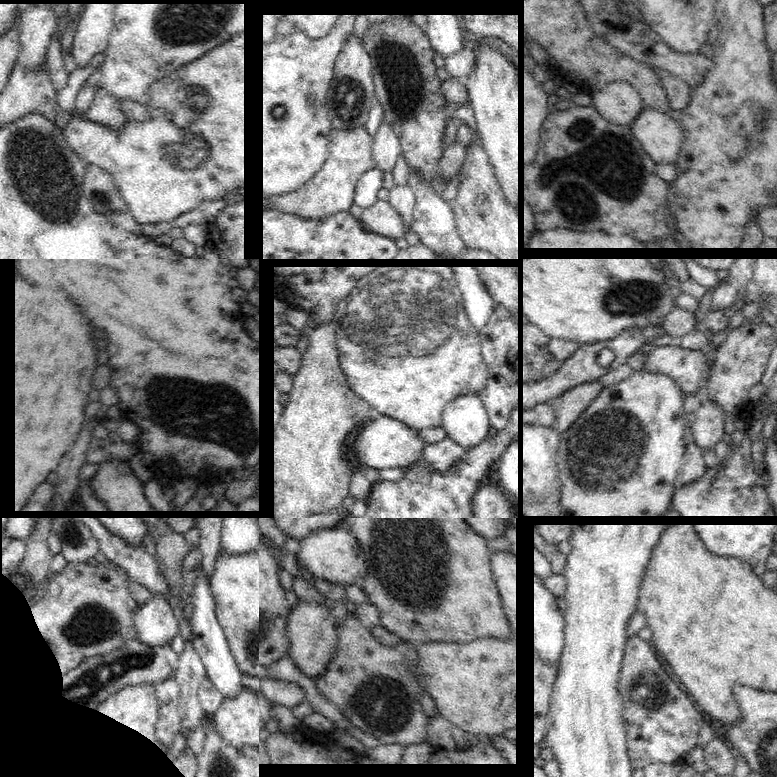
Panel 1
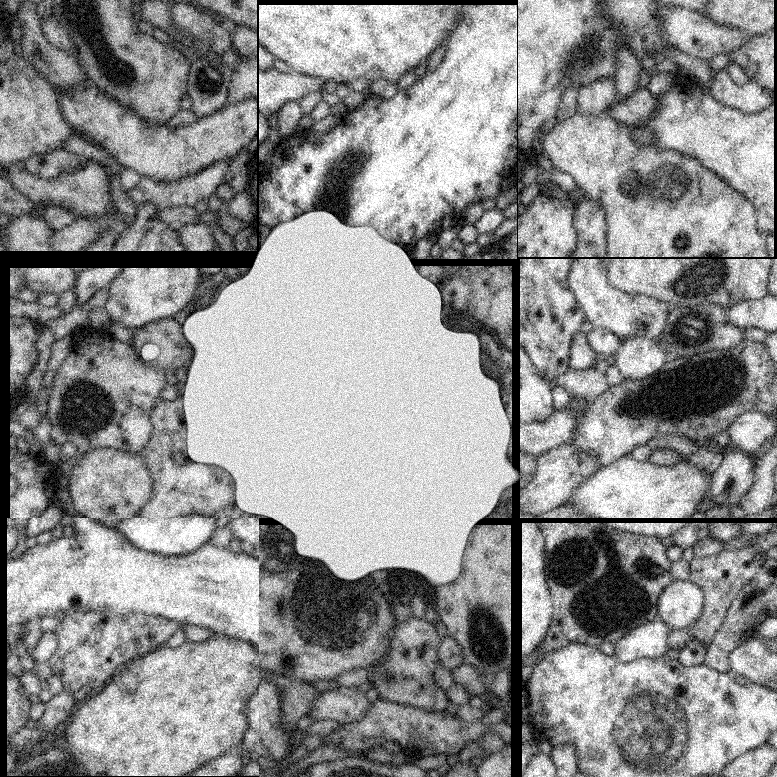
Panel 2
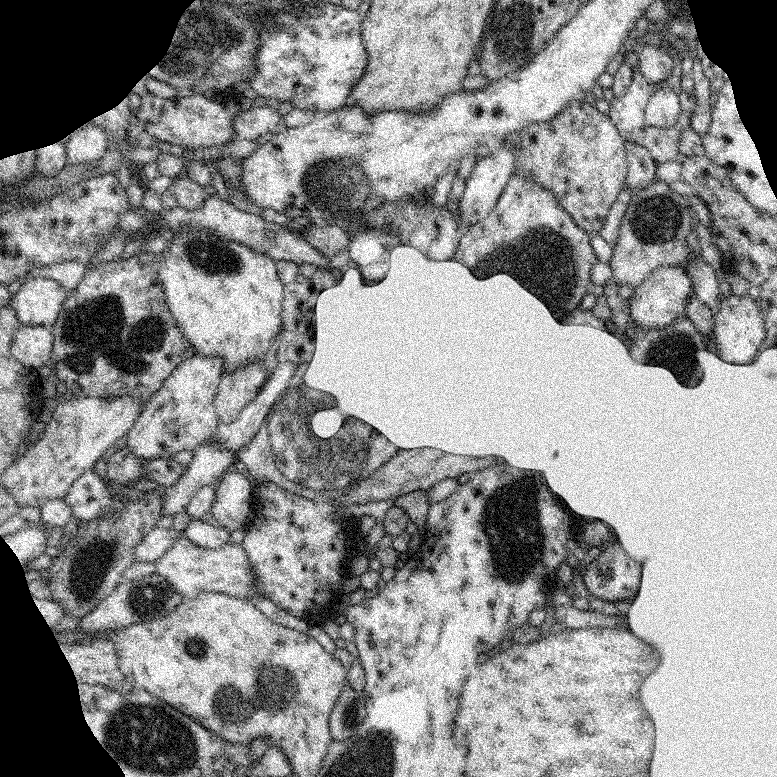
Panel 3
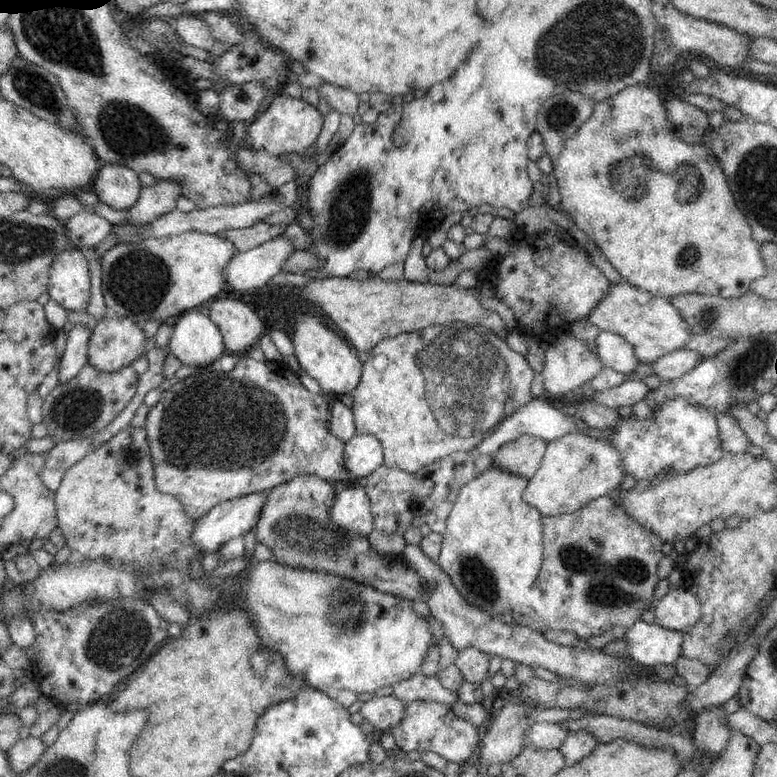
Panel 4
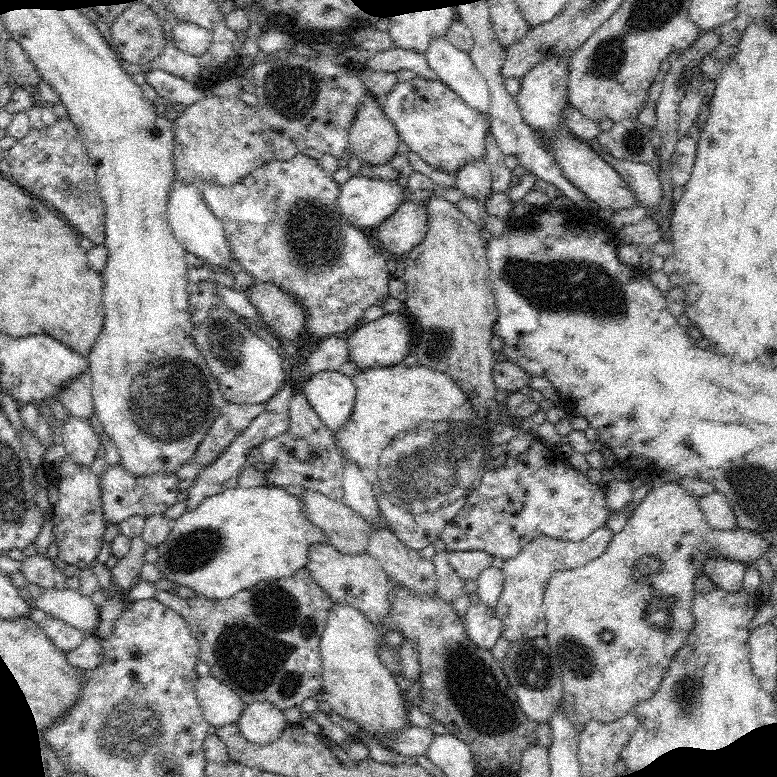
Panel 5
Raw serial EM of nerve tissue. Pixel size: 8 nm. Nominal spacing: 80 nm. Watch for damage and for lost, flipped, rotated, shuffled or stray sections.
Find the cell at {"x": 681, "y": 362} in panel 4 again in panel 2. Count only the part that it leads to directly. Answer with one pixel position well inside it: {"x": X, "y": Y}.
{"x": 639, "y": 358}

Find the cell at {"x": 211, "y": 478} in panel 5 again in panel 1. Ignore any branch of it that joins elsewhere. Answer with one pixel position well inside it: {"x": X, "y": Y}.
{"x": 429, "y": 570}

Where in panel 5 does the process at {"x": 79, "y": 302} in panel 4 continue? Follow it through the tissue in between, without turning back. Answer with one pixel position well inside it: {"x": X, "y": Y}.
{"x": 413, "y": 27}

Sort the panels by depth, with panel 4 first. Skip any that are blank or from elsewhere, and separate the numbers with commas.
4, 3, 1, 5, 2

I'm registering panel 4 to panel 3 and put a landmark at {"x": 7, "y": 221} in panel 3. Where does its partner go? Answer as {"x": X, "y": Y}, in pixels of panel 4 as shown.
{"x": 642, "y": 722}

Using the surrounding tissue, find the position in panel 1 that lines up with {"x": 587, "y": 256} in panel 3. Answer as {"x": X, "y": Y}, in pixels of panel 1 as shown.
{"x": 394, "y": 624}

